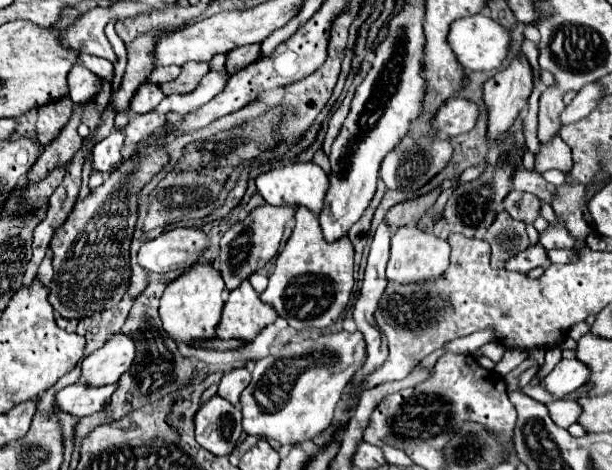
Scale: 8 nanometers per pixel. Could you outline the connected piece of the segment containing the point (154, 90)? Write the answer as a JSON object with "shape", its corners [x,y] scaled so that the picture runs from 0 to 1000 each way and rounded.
{"shape":[[[234,177],[227,185],[227,194],[221,194],[217,211],[214,211],[214,223],[211,223],[211,236],[214,240],[243,240],[250,236],[260,215],[266,211],[266,194],[260,189],[260,181],[250,181],[250,177]]]}

